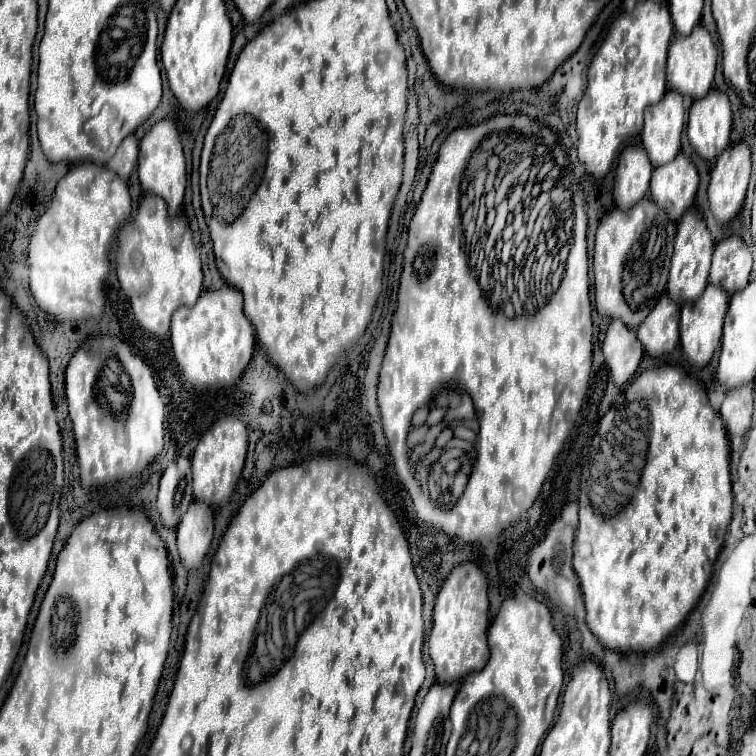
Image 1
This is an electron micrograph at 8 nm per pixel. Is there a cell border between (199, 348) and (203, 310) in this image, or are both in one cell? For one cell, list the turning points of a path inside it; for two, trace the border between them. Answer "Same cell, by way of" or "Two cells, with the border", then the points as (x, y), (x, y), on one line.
Same cell, by way of (201, 327)

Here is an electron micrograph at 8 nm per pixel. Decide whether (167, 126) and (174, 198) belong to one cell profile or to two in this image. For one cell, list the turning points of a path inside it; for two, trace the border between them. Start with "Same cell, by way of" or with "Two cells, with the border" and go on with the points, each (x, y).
Same cell, by way of (173, 162)

